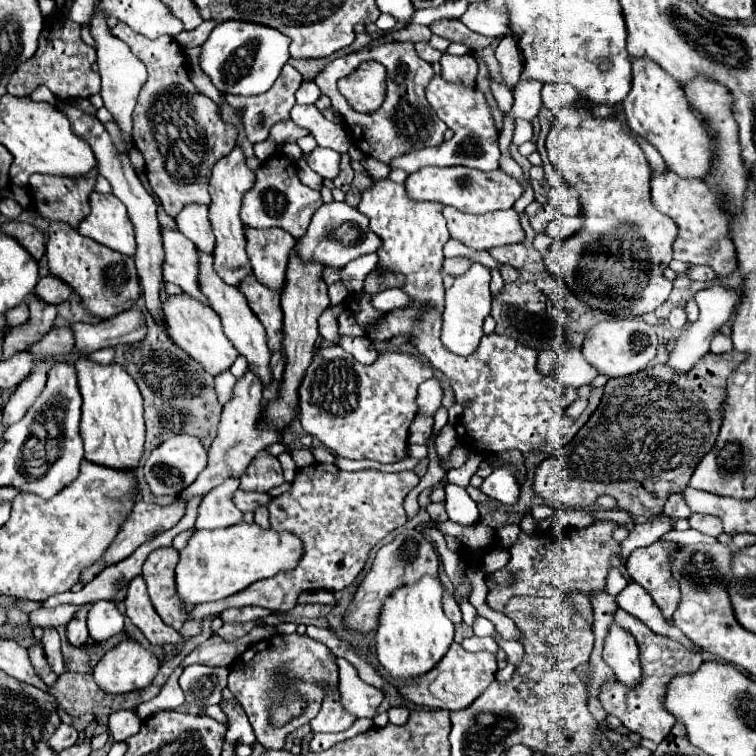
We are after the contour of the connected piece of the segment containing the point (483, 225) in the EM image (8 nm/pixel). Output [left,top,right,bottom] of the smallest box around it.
[443,206,525,250]

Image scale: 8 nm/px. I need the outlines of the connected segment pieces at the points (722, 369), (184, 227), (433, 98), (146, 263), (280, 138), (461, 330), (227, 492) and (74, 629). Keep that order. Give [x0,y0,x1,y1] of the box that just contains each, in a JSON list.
[[533,350,745,518],[175,204,215,254],[389,74,501,172],[59,104,165,326],[269,120,309,144],[441,264,491,356],[197,478,243,530],[67,610,89,648]]

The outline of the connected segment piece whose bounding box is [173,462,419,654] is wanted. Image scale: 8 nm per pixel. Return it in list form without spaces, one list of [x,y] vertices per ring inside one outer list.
[[[319,462],[297,470],[291,490],[283,492],[269,504],[271,528],[293,532],[303,540],[305,556],[301,558],[297,568],[291,572],[281,572],[267,580],[259,580],[253,586],[241,590],[241,594],[233,594],[225,600],[197,604],[179,630],[181,642],[177,644],[173,654],[181,654],[185,642],[201,632],[201,622],[207,616],[219,616],[225,608],[263,606],[273,612],[289,612],[297,606],[299,594],[303,592],[339,592],[351,586],[365,568],[371,548],[379,544],[389,532],[407,522],[403,500],[417,484],[419,478],[415,472],[345,472],[339,470],[335,464]]]

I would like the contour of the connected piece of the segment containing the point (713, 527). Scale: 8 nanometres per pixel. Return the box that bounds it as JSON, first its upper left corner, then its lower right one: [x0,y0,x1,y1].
[689,514,723,536]

